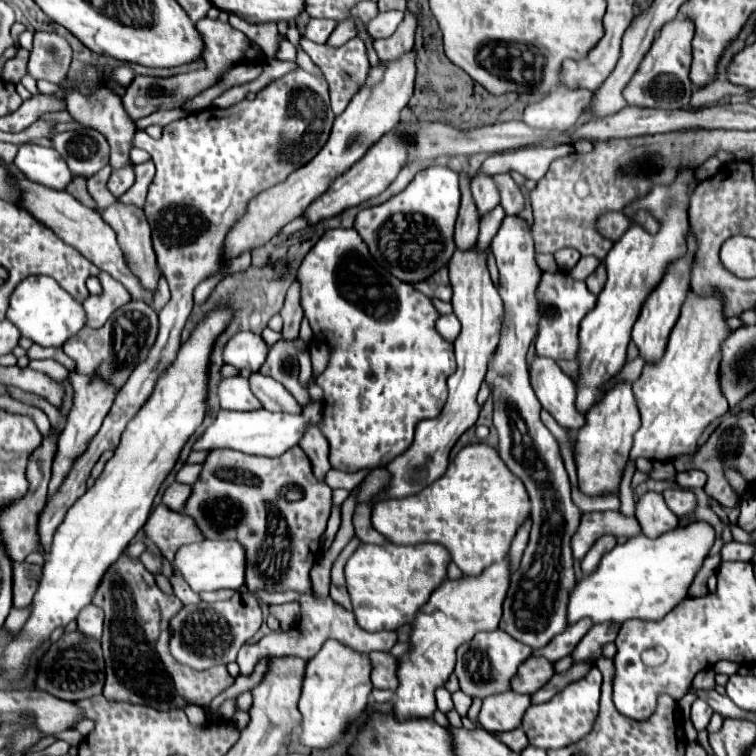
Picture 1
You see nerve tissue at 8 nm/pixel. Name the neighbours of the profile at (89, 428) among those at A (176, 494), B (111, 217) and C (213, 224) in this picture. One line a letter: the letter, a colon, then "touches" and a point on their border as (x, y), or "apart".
A: apart
B: apart
C: touches (86, 447)

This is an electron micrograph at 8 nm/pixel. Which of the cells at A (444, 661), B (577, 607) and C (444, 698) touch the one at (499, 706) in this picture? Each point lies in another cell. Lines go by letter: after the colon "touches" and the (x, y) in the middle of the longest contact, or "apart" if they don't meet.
A: apart
B: apart
C: apart

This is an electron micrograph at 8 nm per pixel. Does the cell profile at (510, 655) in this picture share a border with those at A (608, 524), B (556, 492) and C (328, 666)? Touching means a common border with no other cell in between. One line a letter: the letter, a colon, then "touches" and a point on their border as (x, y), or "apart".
A: apart
B: touches (515, 638)
C: apart

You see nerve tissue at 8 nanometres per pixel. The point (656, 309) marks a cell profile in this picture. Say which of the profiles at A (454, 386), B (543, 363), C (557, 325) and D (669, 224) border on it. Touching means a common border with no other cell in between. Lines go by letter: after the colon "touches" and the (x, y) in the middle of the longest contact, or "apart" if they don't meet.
A: apart
B: apart
C: apart
D: touches (658, 281)

